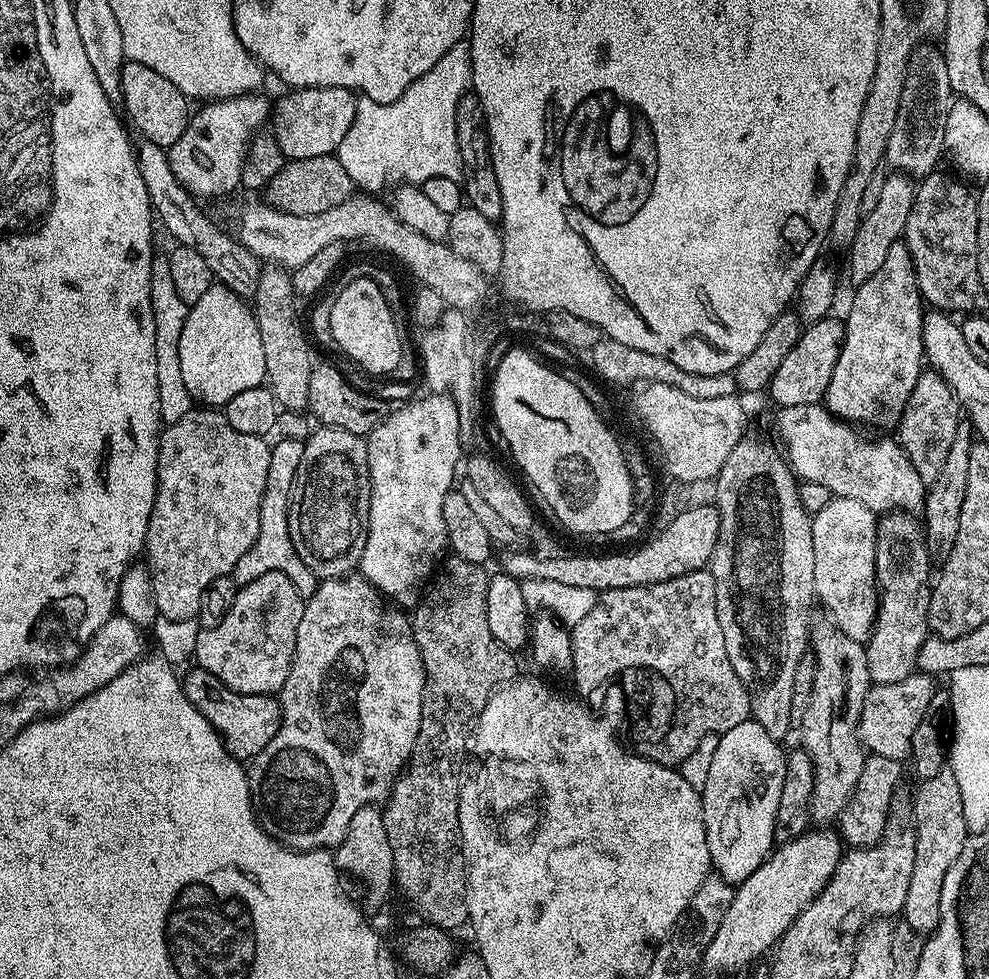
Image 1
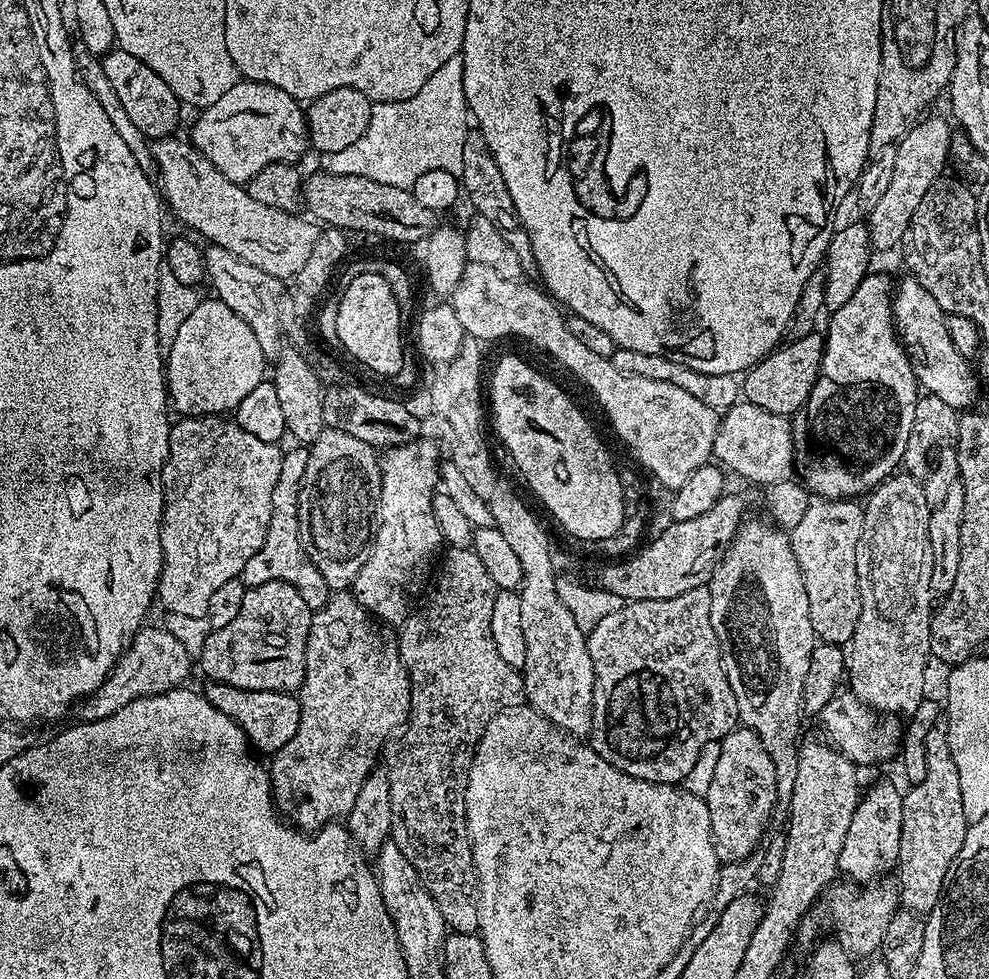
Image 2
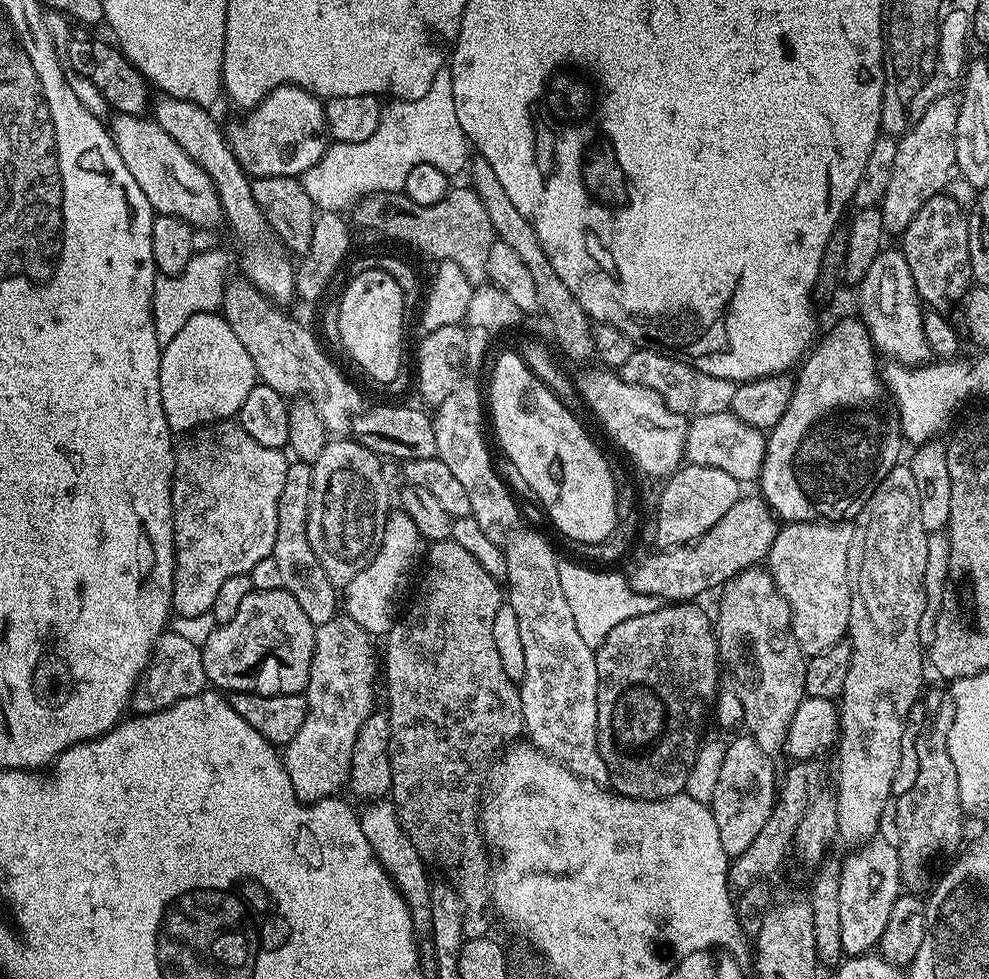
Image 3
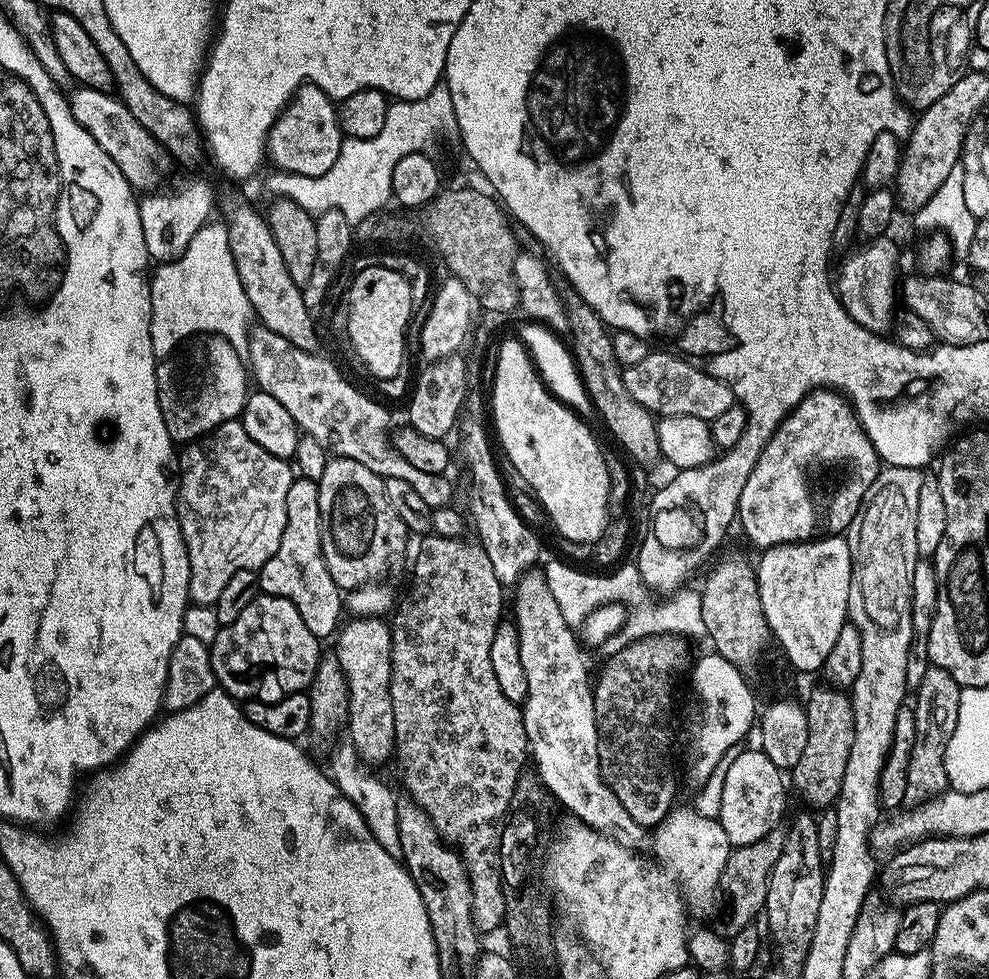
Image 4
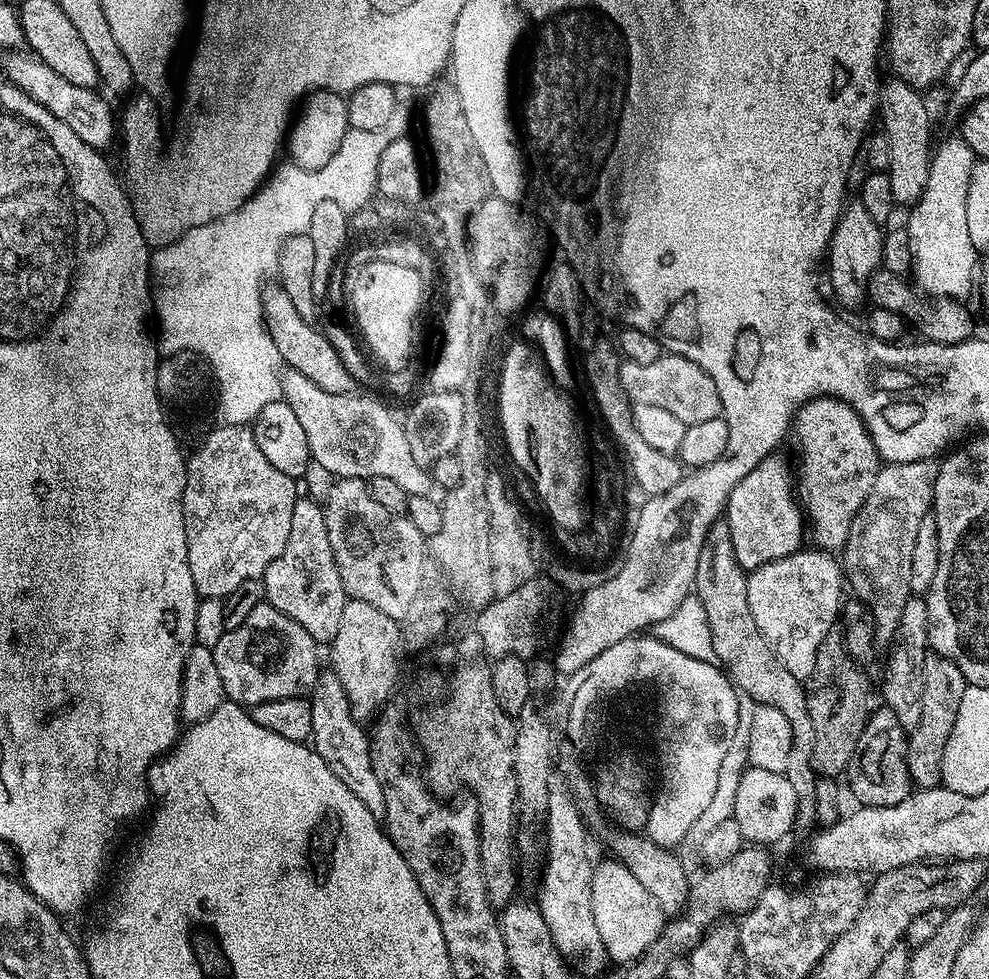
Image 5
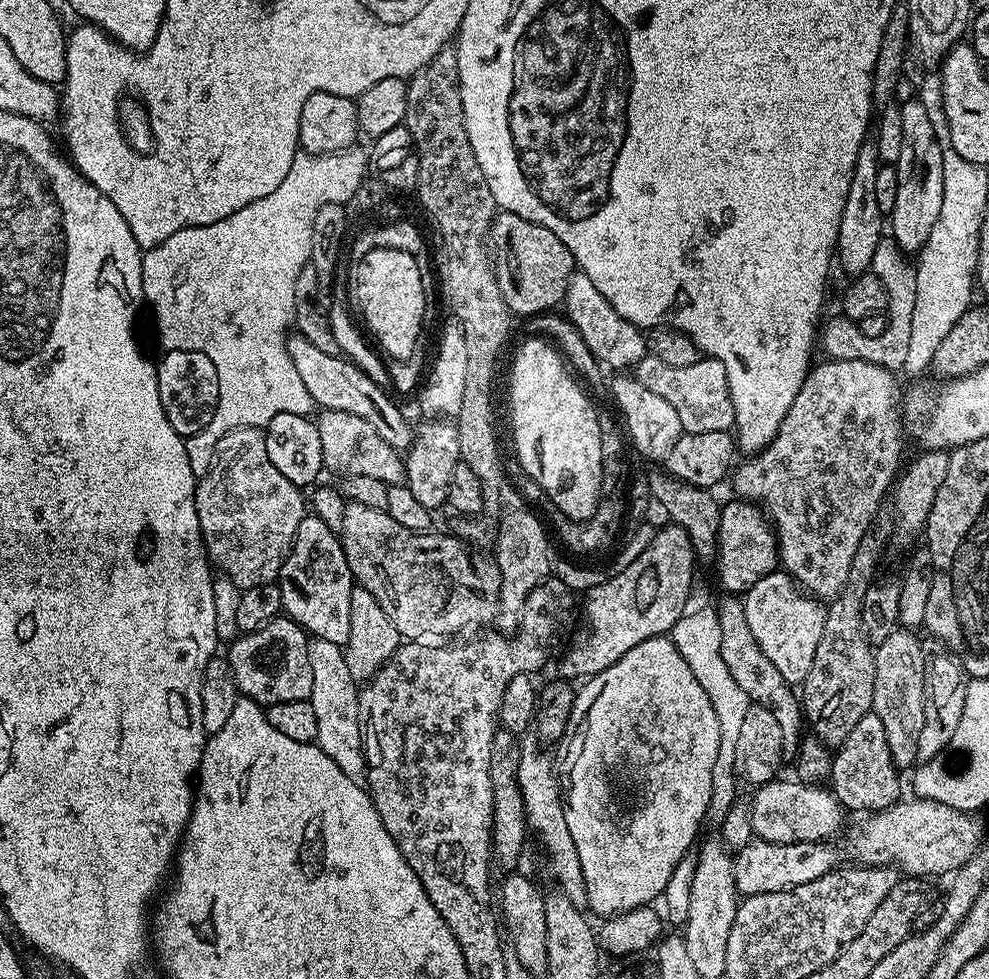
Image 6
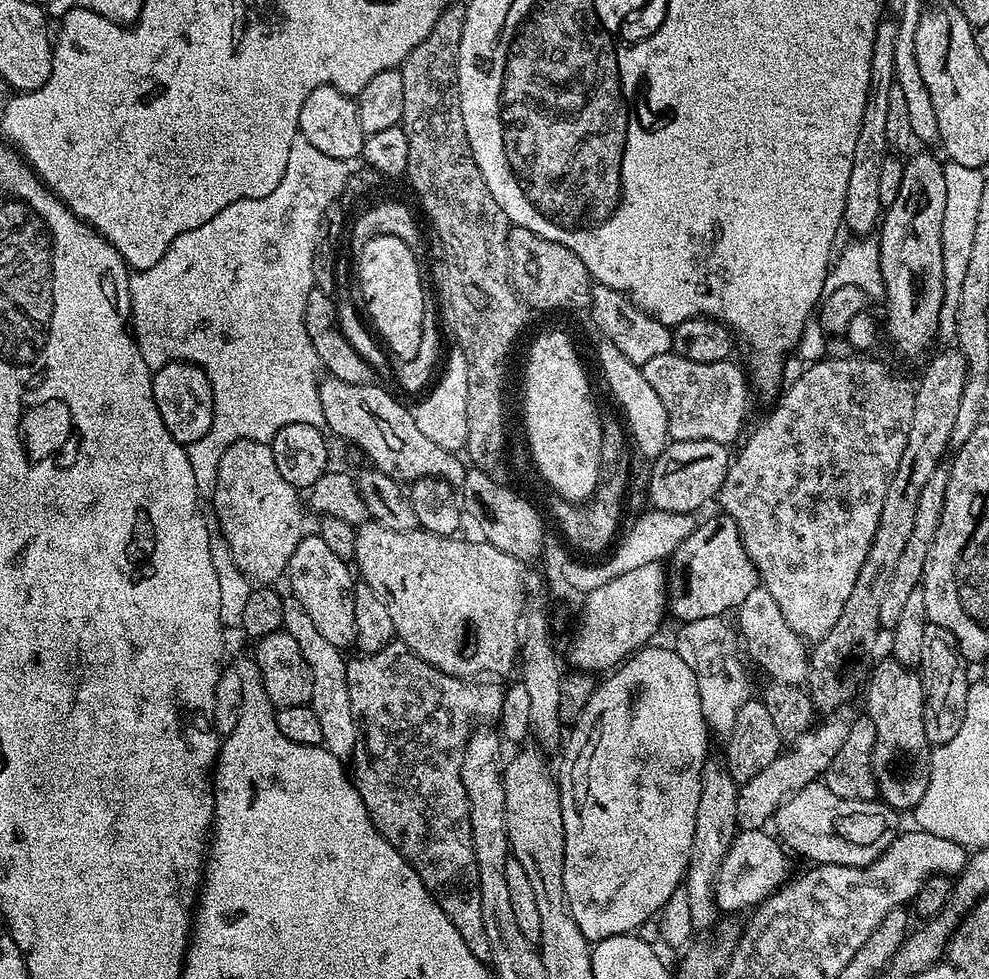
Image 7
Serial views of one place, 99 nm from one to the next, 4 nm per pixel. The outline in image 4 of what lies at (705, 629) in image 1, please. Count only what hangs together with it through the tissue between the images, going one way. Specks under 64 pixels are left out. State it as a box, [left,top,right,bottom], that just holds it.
[592,636,690,830]

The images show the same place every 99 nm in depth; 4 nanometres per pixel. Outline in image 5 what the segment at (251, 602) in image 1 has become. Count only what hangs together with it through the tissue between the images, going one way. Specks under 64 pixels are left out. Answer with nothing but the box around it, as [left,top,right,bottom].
[212,602,322,706]

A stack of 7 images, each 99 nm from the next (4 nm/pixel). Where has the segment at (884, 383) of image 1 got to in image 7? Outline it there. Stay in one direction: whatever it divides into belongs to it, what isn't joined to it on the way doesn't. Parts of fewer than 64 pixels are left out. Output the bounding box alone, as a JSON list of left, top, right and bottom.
[666,515,760,620]

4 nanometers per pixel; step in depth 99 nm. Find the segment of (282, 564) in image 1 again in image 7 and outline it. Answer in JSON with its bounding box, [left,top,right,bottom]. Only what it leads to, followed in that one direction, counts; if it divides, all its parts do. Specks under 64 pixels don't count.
[286,534,357,650]

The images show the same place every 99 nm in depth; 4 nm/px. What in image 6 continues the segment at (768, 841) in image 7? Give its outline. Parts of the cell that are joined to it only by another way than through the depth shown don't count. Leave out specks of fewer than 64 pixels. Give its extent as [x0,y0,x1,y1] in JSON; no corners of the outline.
[734,839,841,897]

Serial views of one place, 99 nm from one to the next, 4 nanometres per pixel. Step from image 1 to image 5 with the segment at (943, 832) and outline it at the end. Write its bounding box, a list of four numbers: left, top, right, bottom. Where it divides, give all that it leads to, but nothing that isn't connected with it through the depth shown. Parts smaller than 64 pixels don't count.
[908,654,969,789]

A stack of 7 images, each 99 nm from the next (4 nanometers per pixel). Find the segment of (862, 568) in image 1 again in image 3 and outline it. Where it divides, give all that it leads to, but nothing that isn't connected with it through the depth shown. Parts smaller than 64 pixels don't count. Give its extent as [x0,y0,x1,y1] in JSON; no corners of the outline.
[767,522,852,657]

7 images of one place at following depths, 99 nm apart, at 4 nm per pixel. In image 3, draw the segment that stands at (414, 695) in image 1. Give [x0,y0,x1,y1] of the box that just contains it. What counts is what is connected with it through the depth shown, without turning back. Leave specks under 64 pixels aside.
[282,614,378,802]

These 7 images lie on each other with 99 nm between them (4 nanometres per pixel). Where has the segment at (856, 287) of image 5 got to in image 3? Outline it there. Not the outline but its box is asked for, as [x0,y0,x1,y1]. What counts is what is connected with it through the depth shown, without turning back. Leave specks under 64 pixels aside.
[858,250,932,366]

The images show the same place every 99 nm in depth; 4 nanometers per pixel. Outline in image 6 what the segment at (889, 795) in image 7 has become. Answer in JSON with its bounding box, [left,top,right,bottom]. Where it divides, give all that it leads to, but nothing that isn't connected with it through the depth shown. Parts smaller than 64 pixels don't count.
[872,626,926,769]

